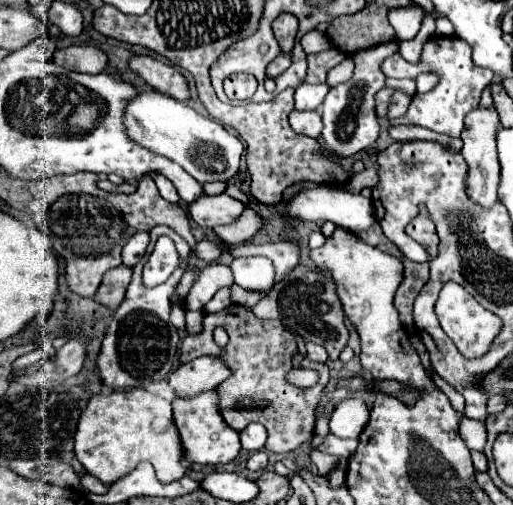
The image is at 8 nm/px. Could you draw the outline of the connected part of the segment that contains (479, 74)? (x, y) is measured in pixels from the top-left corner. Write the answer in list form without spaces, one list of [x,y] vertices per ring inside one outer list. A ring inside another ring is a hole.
[[[457,37],[453,39],[453,45],[429,45],[429,47],[423,47],[419,63],[407,63],[399,53],[395,53],[395,55],[387,57],[387,61],[383,61],[381,69],[383,69],[383,73],[387,77],[395,77],[395,79],[405,79],[405,77],[415,79],[419,73],[425,73],[425,71],[435,71],[437,73],[439,71],[439,75],[441,75],[439,85],[429,93],[415,95],[409,109],[407,109],[407,115],[403,115],[399,119],[389,119],[389,123],[393,127],[397,127],[397,125],[425,127],[429,131],[435,131],[435,133],[441,133],[441,135],[447,135],[447,137],[459,137],[459,133],[463,129],[465,115],[479,105],[481,91],[493,79],[493,71],[487,71],[485,67],[475,65],[473,59],[471,59],[469,43],[463,41],[463,39],[457,39]],[[437,55],[443,55],[441,63],[437,63]]]

